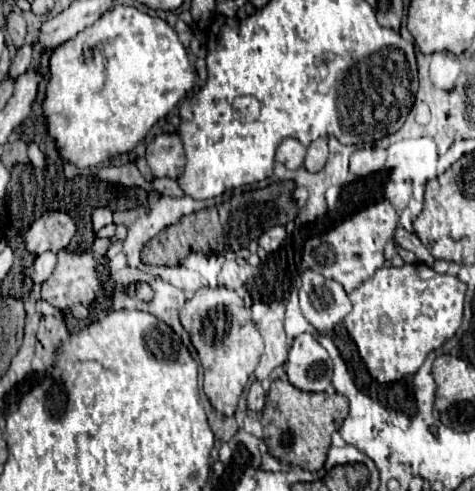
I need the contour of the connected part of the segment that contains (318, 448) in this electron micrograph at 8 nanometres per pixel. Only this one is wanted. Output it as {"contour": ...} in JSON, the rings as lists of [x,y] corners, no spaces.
{"contour":[[[275,379],[261,417],[267,451],[283,463],[299,465],[307,471],[319,471],[331,447],[331,433],[341,427],[343,419],[347,417],[347,409],[349,401],[339,393],[307,393],[295,389],[289,381]]]}

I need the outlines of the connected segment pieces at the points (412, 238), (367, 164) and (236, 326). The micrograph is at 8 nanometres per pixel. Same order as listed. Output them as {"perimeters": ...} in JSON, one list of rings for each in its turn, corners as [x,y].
{"perimeters":[[[[397,227],[395,229],[395,243],[399,245],[399,247],[403,247],[403,249],[409,249],[409,251],[413,251],[415,255],[417,255],[417,261],[421,261],[421,263],[427,263],[429,267],[433,265],[433,255],[429,253],[429,249],[419,241],[419,237],[415,235],[415,233],[411,233],[411,231],[405,231],[403,227]]],[[[373,147],[373,149],[359,149],[351,155],[349,159],[349,167],[351,173],[357,177],[381,171],[385,167],[385,159],[387,159],[387,151],[381,147]]],[[[201,287],[193,299],[185,301],[183,309],[181,309],[181,317],[183,317],[183,323],[189,323],[189,333],[191,333],[191,341],[193,341],[193,347],[197,349],[199,353],[199,359],[201,359],[201,365],[205,369],[205,393],[211,401],[211,405],[221,411],[223,415],[233,415],[235,409],[237,409],[237,401],[249,381],[249,375],[255,371],[257,363],[259,363],[259,357],[261,357],[261,351],[263,351],[263,337],[257,329],[257,325],[253,323],[251,319],[251,309],[245,307],[243,299],[233,291],[233,289],[227,289],[227,287]]]]}

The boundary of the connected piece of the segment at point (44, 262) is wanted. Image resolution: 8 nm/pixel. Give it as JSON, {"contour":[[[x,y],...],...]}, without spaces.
{"contour":[[[51,251],[39,255],[39,257],[35,259],[33,267],[29,269],[31,279],[33,279],[35,283],[43,283],[43,281],[47,281],[47,277],[51,277],[51,273],[53,273],[53,267],[55,267],[55,255],[53,255]]]}

